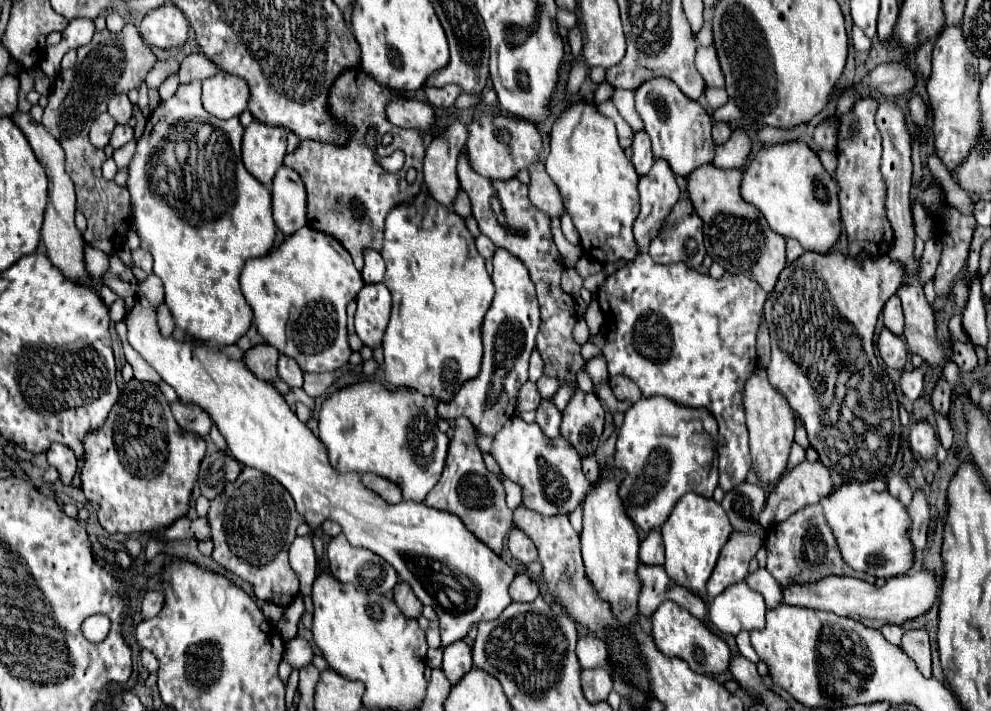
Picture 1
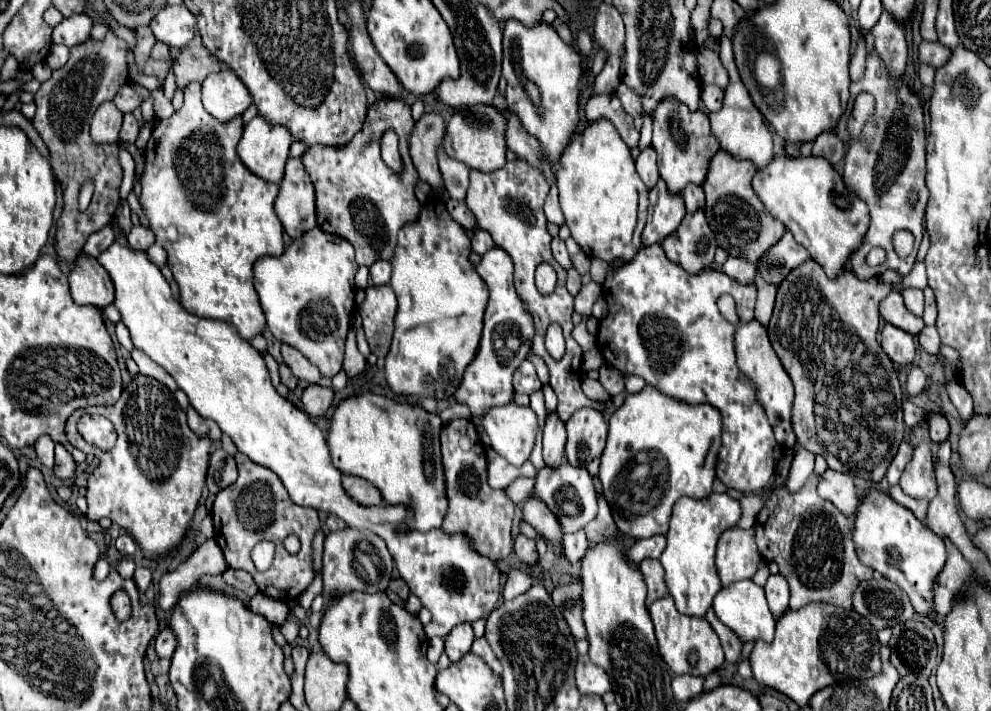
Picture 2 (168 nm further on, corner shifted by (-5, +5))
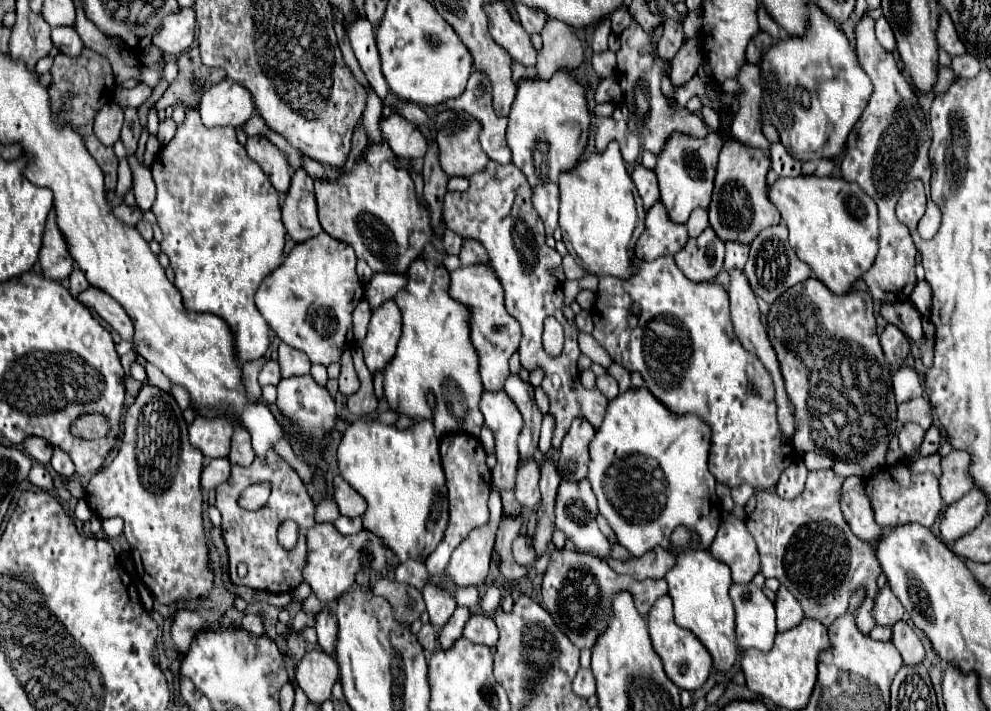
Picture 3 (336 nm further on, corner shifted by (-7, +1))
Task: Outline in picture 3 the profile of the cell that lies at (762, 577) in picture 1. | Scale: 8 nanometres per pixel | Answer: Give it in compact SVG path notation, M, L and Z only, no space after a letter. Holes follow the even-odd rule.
M780 587L776 593L776 621L778 621L778 633L790 631L794 629L802 619L802 607L800 603L794 599L794 595L790 595L790 591L786 587Z

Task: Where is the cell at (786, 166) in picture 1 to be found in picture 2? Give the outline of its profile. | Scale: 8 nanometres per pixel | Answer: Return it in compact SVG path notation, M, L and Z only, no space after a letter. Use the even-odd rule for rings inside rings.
M782 155L782 157L774 157L768 167L760 169L754 175L752 187L758 193L764 207L768 209L768 213L786 225L786 229L794 235L796 243L806 247L806 251L810 253L810 259L820 263L828 277L838 277L840 271L846 267L846 261L850 259L852 251L856 251L856 247L860 247L860 243L868 231L870 215L868 215L866 203L862 203L862 199L858 199L844 185L844 181L836 173L836 169L824 157L786 157L786 155Z

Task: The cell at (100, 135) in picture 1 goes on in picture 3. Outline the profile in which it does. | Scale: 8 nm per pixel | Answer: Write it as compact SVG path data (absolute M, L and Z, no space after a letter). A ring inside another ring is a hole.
M110 103L104 105L94 119L94 133L100 139L102 145L112 147L118 139L120 139L120 129L122 129L122 121L124 121L124 109Z

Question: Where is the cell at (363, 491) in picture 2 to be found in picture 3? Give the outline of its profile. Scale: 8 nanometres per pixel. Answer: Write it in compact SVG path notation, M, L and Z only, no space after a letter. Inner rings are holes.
M340 475L334 477L332 485L334 485L334 499L342 515L356 517L366 513L366 501L362 499L362 495L358 495L358 491L354 491Z

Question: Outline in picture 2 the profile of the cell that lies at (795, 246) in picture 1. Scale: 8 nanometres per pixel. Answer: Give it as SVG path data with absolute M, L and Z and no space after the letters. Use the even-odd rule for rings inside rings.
M786 231L778 239L778 243L772 245L772 251L768 251L768 255L764 255L764 259L760 259L760 263L756 265L756 273L766 283L778 287L778 283L786 279L788 271L796 269L806 259L808 259L808 251L794 241L790 231Z

